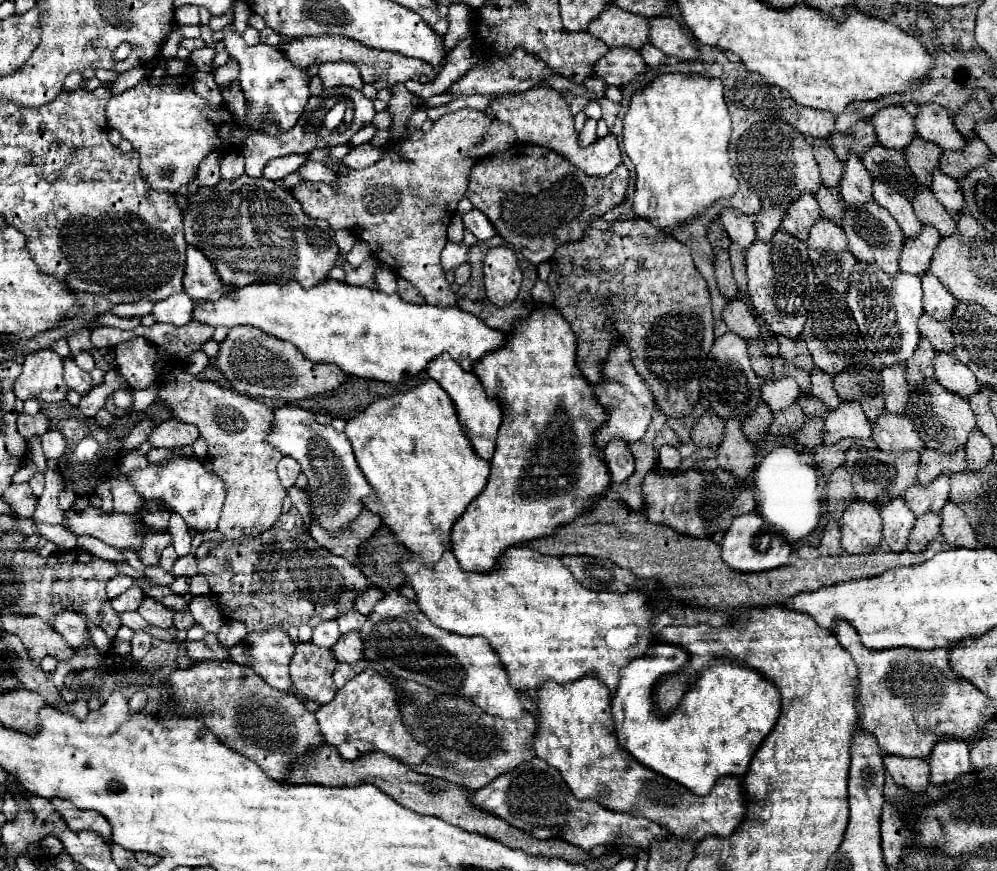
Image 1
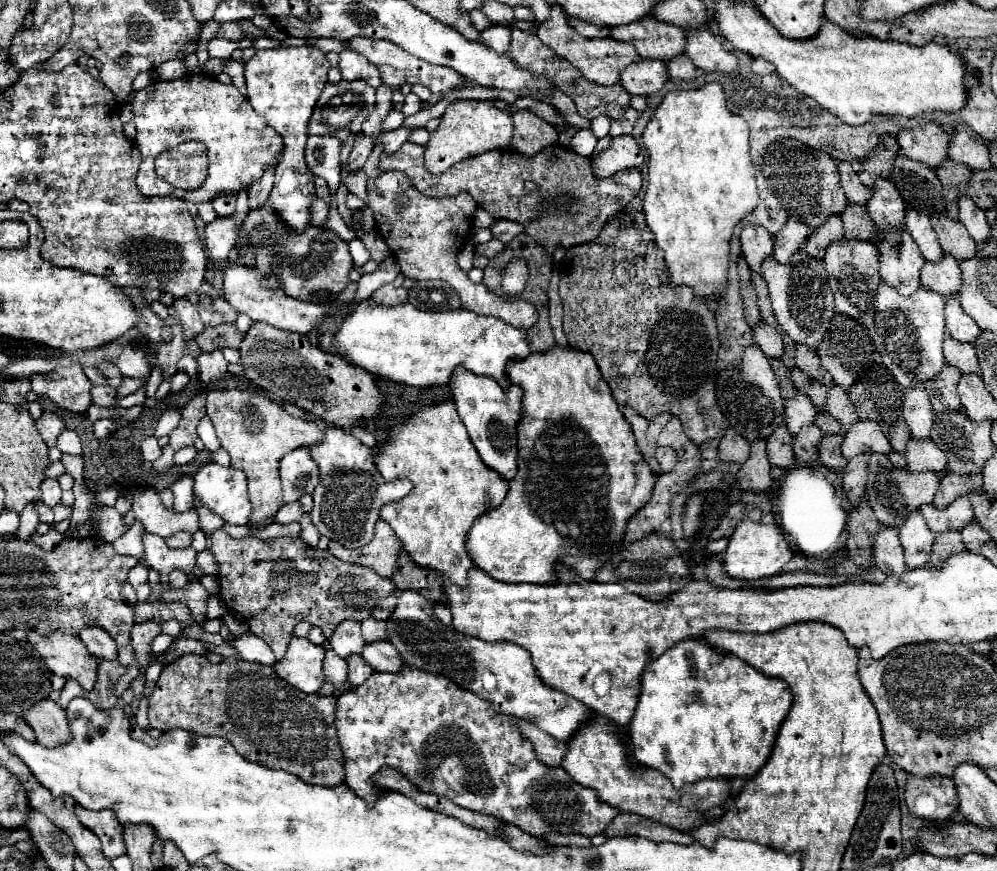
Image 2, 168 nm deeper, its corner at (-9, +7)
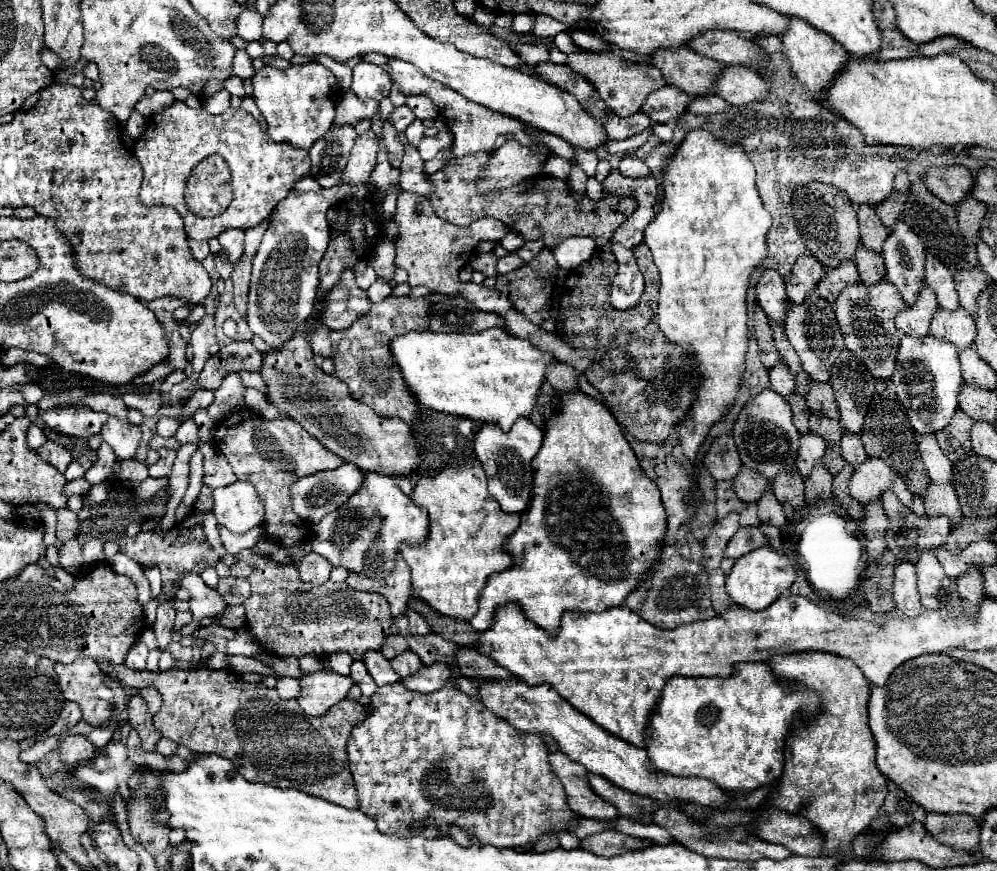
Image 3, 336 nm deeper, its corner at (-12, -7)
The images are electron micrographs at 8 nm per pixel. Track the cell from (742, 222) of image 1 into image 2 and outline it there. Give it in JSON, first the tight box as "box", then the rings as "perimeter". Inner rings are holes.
{"box":[741,226,773,272],"perimeter":[[[747,226],[741,232],[743,256],[753,272],[761,270],[761,264],[773,254],[773,238],[761,226]]]}

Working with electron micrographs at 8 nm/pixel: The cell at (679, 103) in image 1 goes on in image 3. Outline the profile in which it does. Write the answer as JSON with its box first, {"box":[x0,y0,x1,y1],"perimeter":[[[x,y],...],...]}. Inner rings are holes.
{"box":[644,128,770,460],"perimeter":[[[692,128],[688,130],[688,134],[684,136],[684,140],[680,142],[680,146],[676,146],[674,154],[670,158],[664,160],[664,172],[662,172],[662,188],[664,188],[664,198],[662,198],[662,204],[660,204],[660,212],[656,212],[654,220],[646,226],[644,230],[644,244],[652,250],[652,256],[654,256],[654,264],[658,266],[660,270],[660,300],[658,300],[658,322],[660,322],[660,330],[664,332],[664,336],[676,344],[680,344],[686,352],[694,352],[696,356],[696,364],[698,364],[698,372],[704,376],[704,382],[700,384],[698,388],[698,398],[696,398],[696,404],[692,404],[692,412],[688,414],[688,418],[684,418],[680,424],[678,424],[678,438],[682,442],[682,450],[686,454],[688,460],[696,460],[696,452],[704,440],[704,436],[708,434],[710,426],[722,418],[724,410],[736,400],[738,396],[738,386],[742,382],[742,372],[744,372],[744,354],[746,354],[746,284],[748,284],[748,278],[750,278],[750,272],[760,264],[760,260],[766,256],[766,232],[770,228],[770,214],[766,212],[762,200],[760,200],[760,194],[758,194],[758,188],[756,188],[756,170],[754,170],[754,164],[750,162],[750,158],[746,156],[744,148],[738,144],[728,144],[724,138],[716,138],[710,130],[706,128]]]}

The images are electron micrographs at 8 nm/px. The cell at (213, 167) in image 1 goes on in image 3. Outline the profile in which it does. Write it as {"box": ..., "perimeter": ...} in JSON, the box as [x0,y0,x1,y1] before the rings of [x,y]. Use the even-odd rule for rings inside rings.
{"box":[218,228,244,264],"perimeter":[[[230,228],[228,232],[220,232],[218,242],[222,244],[222,248],[228,252],[230,262],[234,264],[240,254],[242,254],[242,246],[244,246],[244,232],[240,232],[238,228]]]}

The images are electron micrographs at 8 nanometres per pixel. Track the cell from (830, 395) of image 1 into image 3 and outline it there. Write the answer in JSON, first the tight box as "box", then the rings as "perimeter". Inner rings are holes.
{"box":[840,432,866,468],"perimeter":[[[844,432],[842,434],[842,438],[840,438],[840,450],[842,450],[844,460],[848,460],[852,468],[856,468],[860,462],[866,460],[866,450],[862,446],[860,434],[856,434],[856,432]]]}

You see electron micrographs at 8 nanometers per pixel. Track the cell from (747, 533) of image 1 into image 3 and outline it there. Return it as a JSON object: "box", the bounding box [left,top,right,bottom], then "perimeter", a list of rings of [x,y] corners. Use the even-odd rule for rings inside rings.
{"box":[726,546,796,610],"perimeter":[[[770,546],[752,550],[740,558],[736,558],[728,578],[726,578],[726,592],[738,606],[746,606],[750,610],[764,610],[772,604],[780,594],[784,594],[796,578],[794,566],[790,564],[788,556],[782,552],[776,552]]]}

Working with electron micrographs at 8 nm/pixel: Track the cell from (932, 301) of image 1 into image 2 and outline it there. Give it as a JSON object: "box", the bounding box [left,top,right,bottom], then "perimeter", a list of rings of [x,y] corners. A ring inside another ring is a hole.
{"box":[945,298,981,344],"perimeter":[[[953,298],[945,300],[945,316],[947,316],[947,330],[949,334],[957,340],[957,342],[967,342],[967,344],[975,344],[975,340],[979,338],[981,330],[979,326],[973,322],[973,318],[969,318],[963,310],[959,302],[953,302]]]}

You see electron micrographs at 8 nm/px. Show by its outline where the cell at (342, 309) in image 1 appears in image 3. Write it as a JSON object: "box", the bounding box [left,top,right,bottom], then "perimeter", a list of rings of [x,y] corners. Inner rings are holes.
{"box":[390,328,556,432],"perimeter":[[[504,328],[462,334],[410,332],[392,338],[390,352],[406,388],[422,406],[480,422],[494,422],[504,432],[512,428],[516,418],[530,416],[544,382],[544,368],[556,360],[548,352],[534,348],[528,340],[510,336]]]}

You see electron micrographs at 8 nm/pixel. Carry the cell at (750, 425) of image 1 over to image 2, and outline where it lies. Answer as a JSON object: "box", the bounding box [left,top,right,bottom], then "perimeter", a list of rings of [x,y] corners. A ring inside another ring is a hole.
{"box":[767,426,795,470],"perimeter":[[[781,426],[781,430],[777,430],[777,434],[773,434],[773,438],[769,438],[767,454],[769,454],[771,466],[783,468],[783,470],[791,470],[793,468],[795,456],[793,456],[791,442],[793,442],[793,438],[787,434],[785,426]]]}

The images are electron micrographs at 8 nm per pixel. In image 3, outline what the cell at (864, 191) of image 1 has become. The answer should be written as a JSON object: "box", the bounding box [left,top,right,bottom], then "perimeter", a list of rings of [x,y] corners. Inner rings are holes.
{"box":[882,220,924,304],"perimeter":[[[898,220],[882,244],[886,276],[898,288],[906,304],[914,304],[924,282],[924,246],[918,236]]]}

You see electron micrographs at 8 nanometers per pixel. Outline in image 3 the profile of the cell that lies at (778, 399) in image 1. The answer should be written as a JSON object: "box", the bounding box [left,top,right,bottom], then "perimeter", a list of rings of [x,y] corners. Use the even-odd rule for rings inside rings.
{"box":[796,432,826,476],"perimeter":[[[816,432],[800,434],[800,452],[796,456],[796,466],[802,476],[808,476],[812,466],[822,460],[824,448],[826,448],[826,442],[820,434],[816,434]]]}

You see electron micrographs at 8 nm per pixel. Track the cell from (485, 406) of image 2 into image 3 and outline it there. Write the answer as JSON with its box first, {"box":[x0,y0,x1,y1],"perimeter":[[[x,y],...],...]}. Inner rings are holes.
{"box":[474,418,542,512],"perimeter":[[[518,418],[510,432],[496,428],[496,424],[482,424],[474,436],[474,452],[488,476],[488,490],[500,502],[504,512],[524,512],[532,496],[532,458],[542,446],[542,430],[528,418]]]}

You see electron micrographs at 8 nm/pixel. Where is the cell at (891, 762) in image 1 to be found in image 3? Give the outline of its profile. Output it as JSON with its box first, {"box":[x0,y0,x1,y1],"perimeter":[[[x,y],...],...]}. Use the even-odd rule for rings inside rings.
{"box":[924,812,980,852],"perimeter":[[[926,812],[924,818],[924,828],[938,838],[942,844],[948,844],[958,850],[968,850],[976,852],[978,850],[978,828],[980,824],[972,820],[972,816],[948,816],[948,814],[936,814],[936,812]]]}

